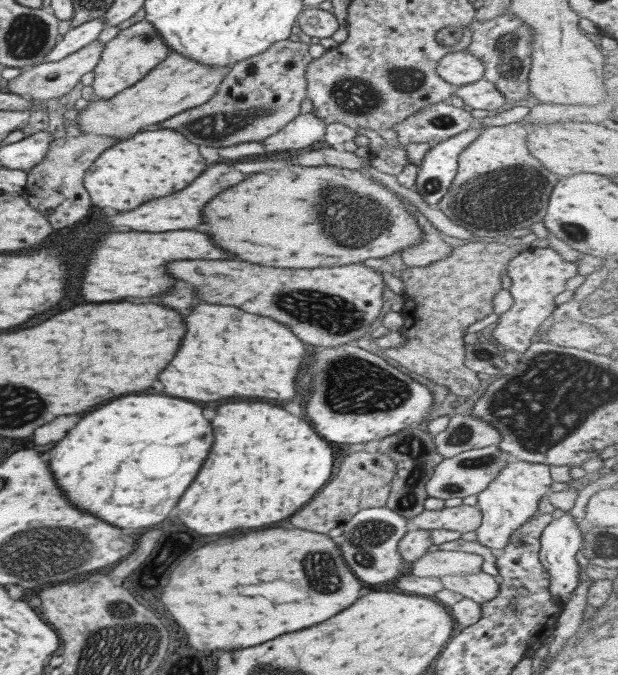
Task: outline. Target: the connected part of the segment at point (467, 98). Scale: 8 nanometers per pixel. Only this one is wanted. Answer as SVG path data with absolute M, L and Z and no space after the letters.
M482 78L454 89L456 96L460 96L472 109L486 110L489 112L496 111L502 108L508 100L504 95L486 79Z

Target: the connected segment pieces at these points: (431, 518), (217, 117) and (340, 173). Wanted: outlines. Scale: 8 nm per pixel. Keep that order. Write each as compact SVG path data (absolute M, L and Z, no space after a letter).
M458 504L445 506L442 510L424 510L411 520L420 529L456 530L464 534L481 525L482 513L475 506Z
M290 39L275 42L262 54L237 62L208 102L178 113L156 128L170 128L198 146L212 148L267 139L300 114L307 93L305 72L311 60L308 45Z
M290 165L288 168L284 168L284 170L268 170L268 172L254 174L254 176L246 178L242 184L236 184L234 188L228 188L226 192L222 192L214 200L210 200L206 204L206 208L204 208L204 220L206 220L206 226L210 228L208 234L212 236L216 246L236 254L240 260L246 260L246 262L252 262L252 264L266 264L266 266L270 264L274 268L320 268L362 263L364 260L368 260L368 258L384 258L394 254L394 252L402 252L409 248L409 246L421 242L424 236L423 228L419 225L414 214L407 209L403 198L396 193L392 193L388 187L372 177L367 178L363 176L359 170L332 165L312 167Z

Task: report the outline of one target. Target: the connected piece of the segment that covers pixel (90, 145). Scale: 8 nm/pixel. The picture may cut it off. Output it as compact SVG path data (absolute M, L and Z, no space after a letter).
M97 134L54 139L45 157L27 172L27 185L23 190L24 195L29 197L30 206L43 212L48 217L52 228L66 228L82 220L92 206L90 204L92 199L83 185L85 172L88 172L102 152L118 141L120 140L116 140L113 136Z

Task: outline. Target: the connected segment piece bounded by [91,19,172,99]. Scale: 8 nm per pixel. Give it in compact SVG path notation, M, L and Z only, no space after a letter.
M143 19L126 29L122 29L115 38L108 41L101 50L100 60L93 70L92 88L101 99L109 99L126 88L133 87L144 78L154 67L172 52L171 48L162 42L162 38L153 24Z

